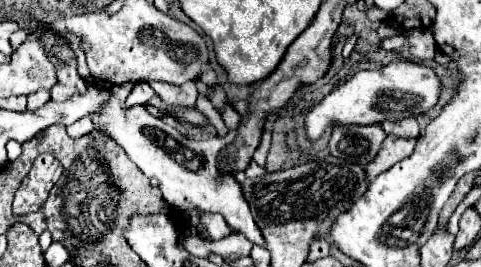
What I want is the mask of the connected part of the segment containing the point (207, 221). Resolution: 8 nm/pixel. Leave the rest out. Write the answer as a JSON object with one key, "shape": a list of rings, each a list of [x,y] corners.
{"shape":[[[201,214],[199,226],[201,226],[203,230],[207,230],[207,234],[209,234],[213,240],[219,240],[219,238],[223,238],[223,236],[227,236],[227,234],[233,232],[233,230],[225,224],[225,220],[223,220],[221,214]]]}

